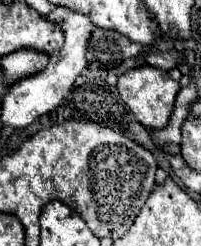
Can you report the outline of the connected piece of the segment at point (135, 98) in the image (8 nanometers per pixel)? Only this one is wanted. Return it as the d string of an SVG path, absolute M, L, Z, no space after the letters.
M134 67L124 71L118 77L118 93L120 99L128 105L128 109L134 113L134 117L144 125L144 127L152 127L152 129L162 129L166 127L172 109L174 109L174 101L176 101L176 93L180 91L180 83L176 83L168 71L158 69L158 67Z

